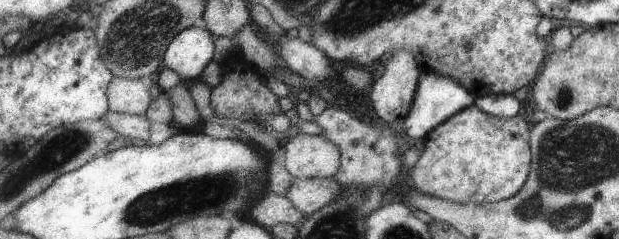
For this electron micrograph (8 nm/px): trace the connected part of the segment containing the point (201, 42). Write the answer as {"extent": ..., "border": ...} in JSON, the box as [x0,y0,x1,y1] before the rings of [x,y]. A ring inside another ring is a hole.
{"extent":[164,26,213,80],"border":[[[191,26],[176,37],[165,52],[164,59],[165,68],[175,71],[183,80],[198,79],[203,72],[203,68],[211,62],[213,58],[213,36],[206,29],[199,29]]]}

